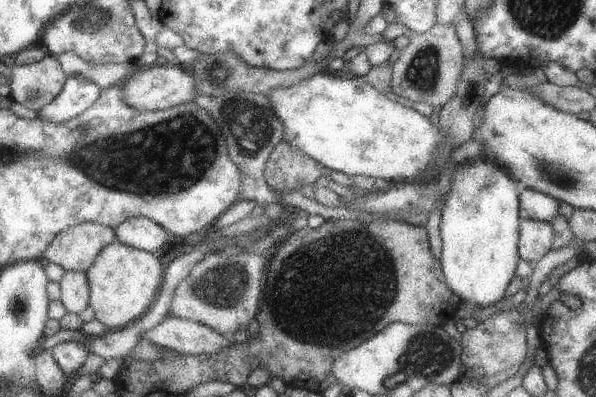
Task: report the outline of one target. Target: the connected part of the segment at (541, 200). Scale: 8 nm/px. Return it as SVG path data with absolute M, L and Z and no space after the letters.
M522 190L518 196L518 218L520 221L534 220L550 224L558 213L557 199L534 190Z

